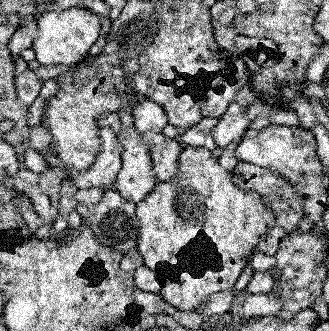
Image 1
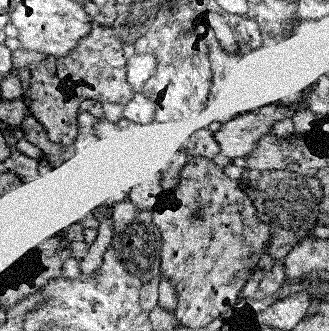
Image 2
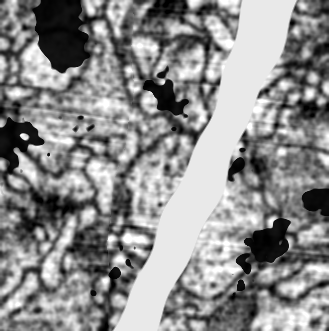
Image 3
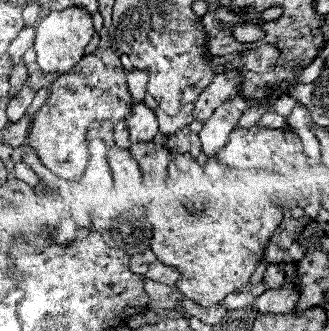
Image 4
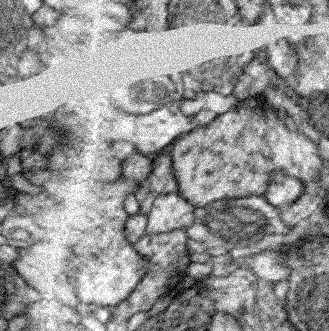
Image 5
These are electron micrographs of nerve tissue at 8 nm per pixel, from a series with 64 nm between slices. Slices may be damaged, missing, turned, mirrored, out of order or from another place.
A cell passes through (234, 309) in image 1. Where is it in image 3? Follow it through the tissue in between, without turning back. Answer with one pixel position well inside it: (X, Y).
(321, 270)

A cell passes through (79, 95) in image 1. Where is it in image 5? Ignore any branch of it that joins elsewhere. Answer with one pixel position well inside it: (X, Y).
(106, 272)

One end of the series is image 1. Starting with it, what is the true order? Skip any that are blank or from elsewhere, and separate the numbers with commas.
1, 4, 2, 3, 5

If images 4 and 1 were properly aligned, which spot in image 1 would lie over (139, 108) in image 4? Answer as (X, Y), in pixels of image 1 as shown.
(147, 103)

